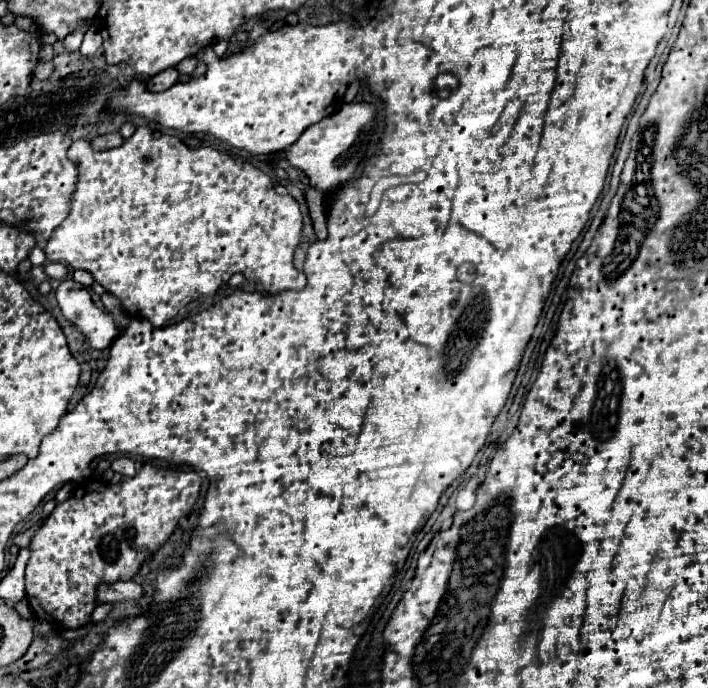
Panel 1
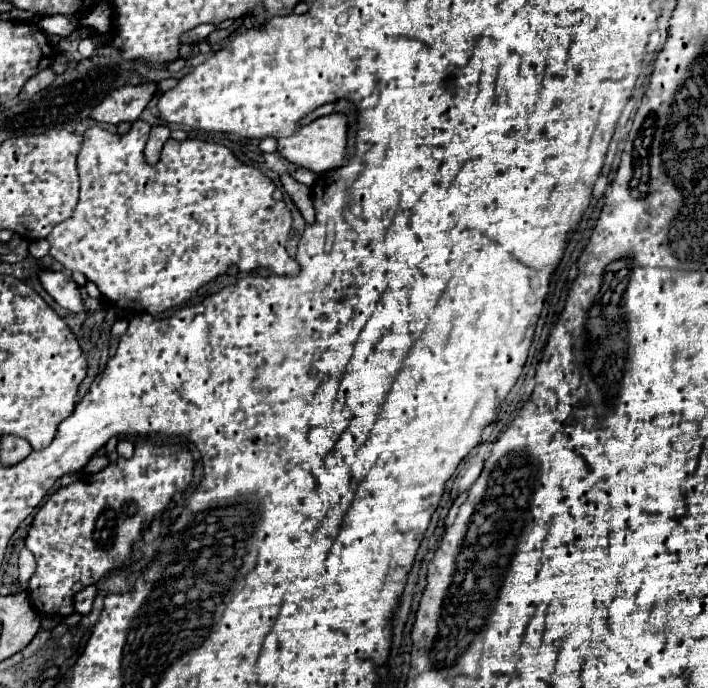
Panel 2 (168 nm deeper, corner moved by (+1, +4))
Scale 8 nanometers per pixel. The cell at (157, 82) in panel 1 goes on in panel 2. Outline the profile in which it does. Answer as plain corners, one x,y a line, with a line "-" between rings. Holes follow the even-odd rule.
138,84
138,86
122,86
106,96
90,114
96,122
120,124
120,122
134,122
152,100
156,92
156,84

